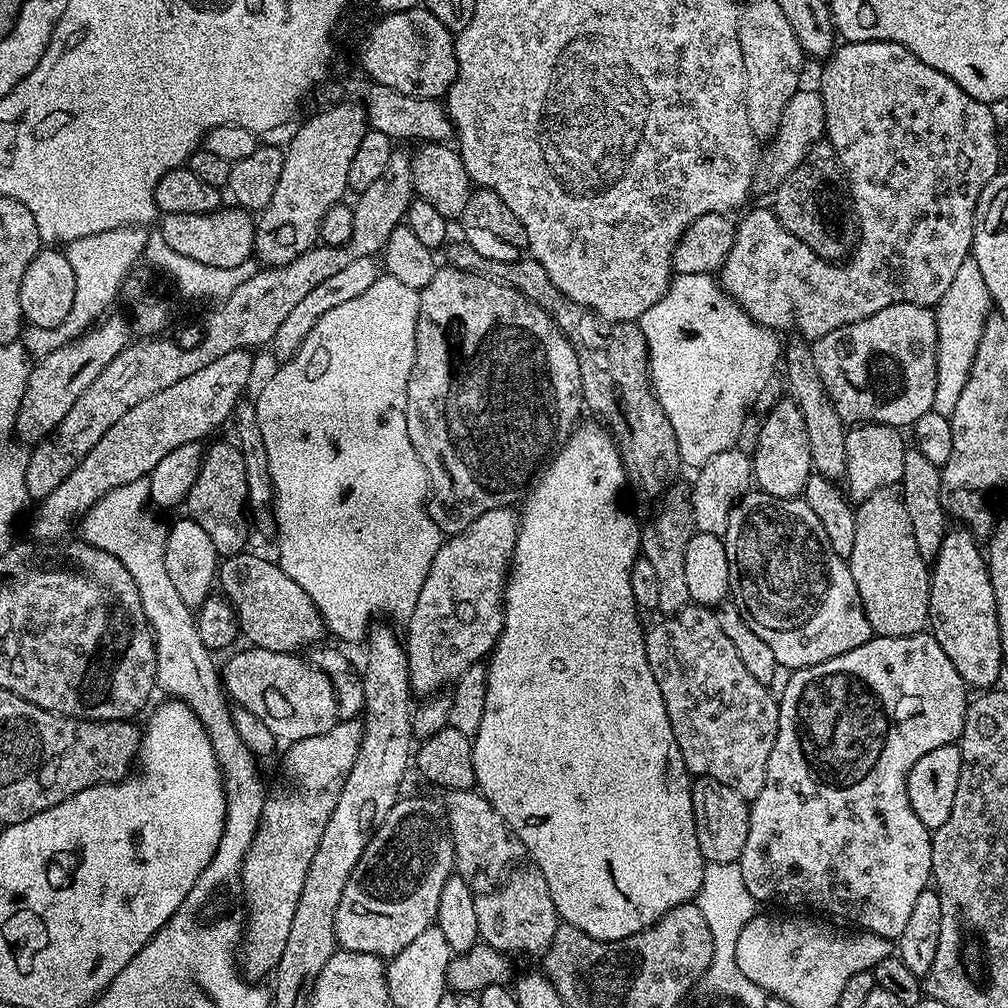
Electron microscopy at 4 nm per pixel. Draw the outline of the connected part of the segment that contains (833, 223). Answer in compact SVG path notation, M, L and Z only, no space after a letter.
M821 138L813 144L798 167L777 186L774 199L778 222L782 222L794 238L806 242L814 254L833 262L849 255L858 239L858 225L852 211L852 197L848 195L846 177L827 139Z

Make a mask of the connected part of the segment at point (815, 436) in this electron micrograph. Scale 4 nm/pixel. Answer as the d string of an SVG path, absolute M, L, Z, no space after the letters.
M804 342L787 345L786 362L788 358L787 395L802 410L802 422L806 422L806 439L810 442L810 458L812 471L817 476L825 476L827 480L840 482L844 479L846 470L846 425L838 414L834 402L826 394L822 382L816 376L812 353L809 345Z

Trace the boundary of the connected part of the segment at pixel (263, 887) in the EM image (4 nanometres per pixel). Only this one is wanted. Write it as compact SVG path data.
M357 718L354 720L340 720L326 734L316 734L314 738L302 738L291 741L284 752L284 776L288 779L288 789L285 792L276 792L267 797L262 810L260 825L256 831L254 842L246 854L243 866L240 867L238 884L244 887L244 904L248 907L248 924L242 928L242 951L238 956L238 964L243 975L253 982L263 981L263 976L271 977L275 973L278 962L282 958L282 950L286 950L286 941L290 935L290 925L294 922L294 910L298 910L298 898L302 898L302 885L306 883L306 870L310 870L310 862L314 859L314 850L318 850L318 842L322 842L322 830L326 830L326 822L330 822L330 814L334 814L334 806L338 806L338 794L342 794L342 786L346 786L346 778L350 774L350 769L354 766L354 758L358 758L358 746L362 746L364 737L364 721Z

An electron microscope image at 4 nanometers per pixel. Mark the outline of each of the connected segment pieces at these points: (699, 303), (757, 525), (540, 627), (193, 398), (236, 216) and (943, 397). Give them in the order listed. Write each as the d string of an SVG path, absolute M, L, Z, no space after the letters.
M712 274L673 275L672 283L668 285L668 293L658 302L654 302L654 306L650 306L650 310L646 310L646 314L640 316L638 323L648 347L648 374L652 377L652 390L656 393L656 401L662 406L666 418L670 418L670 426L674 426L674 438L678 442L680 463L684 466L689 464L689 469L698 469L707 460L714 458L714 454L722 454L722 450L733 447L739 441L736 439L744 428L744 419L753 411L753 404L770 374L778 369L777 361L779 358L781 361L782 358L782 344L780 348L779 342L776 341L777 333L773 329L764 328L758 322L754 322L750 314L746 314L746 310L739 308L735 300L720 287L717 277Z
M759 490L749 491L740 497L732 508L730 522L726 526L726 534L722 538L726 546L726 562L730 562L730 593L731 603L746 618L750 630L770 646L777 665L782 665L795 670L797 668L809 668L815 664L826 662L830 658L838 658L838 654L846 654L846 650L854 650L862 646L866 641L871 640L874 633L870 622L866 618L866 610L862 606L862 598L858 594L858 586L854 586L854 574L850 574L848 562L838 554L834 554L834 546L830 546L830 538L826 538L826 530L822 530L822 522L818 522L818 514L810 510L810 506L803 498L787 500L786 498L774 498L770 494Z
M596 422L591 423L581 423L572 429L572 435L568 437L568 441L551 457L550 463L539 473L538 479L531 485L530 491L527 493L527 496L529 495L528 501L526 501L527 496L523 501L523 504L525 503L524 509L522 507L519 509L516 545L512 551L512 563L508 573L508 582L504 586L504 629L498 638L496 647L492 649L490 659L486 664L488 669L486 714L482 714L482 726L478 726L472 742L472 757L474 758L474 772L476 774L476 783L480 795L486 797L490 802L490 806L494 806L494 810L498 810L498 814L502 814L502 818L508 824L508 829L524 843L525 853L530 857L530 860L532 856L533 861L531 860L531 863L534 865L536 871L542 874L542 878L546 878L546 886L550 886L550 898L554 898L557 916L560 917L563 923L582 930L582 934L590 934L590 938L614 942L622 938L630 938L634 934L646 930L651 924L655 924L657 920L665 916L670 909L677 908L680 904L695 901L696 892L702 886L706 861L702 850L698 846L696 819L694 818L694 810L692 809L693 777L690 775L688 767L684 765L682 750L678 750L678 742L674 738L674 730L670 726L670 714L666 714L666 702L662 702L662 690L658 690L658 682L654 682L654 673L650 671L650 662L646 662L646 646L644 645L646 628L645 625L640 625L640 620L636 617L638 615L636 599L634 598L634 590L630 590L632 567L636 559L641 555L640 533L642 528L639 523L636 525L635 518L624 509L624 504L620 501L620 487L622 489L625 487L626 477L624 475L624 467L620 461L620 451L616 449L616 441L612 439L607 428Z
M242 348L230 350L230 354L214 358L210 366L202 366L202 370L190 374L190 378L182 378L174 382L174 386L150 394L150 398L138 402L138 406L130 406L130 410L126 410L126 414L98 438L94 450L78 462L70 478L66 478L54 494L35 505L32 532L36 536L33 537L40 542L63 541L77 521L110 490L151 476L154 466L158 466L170 450L203 441L203 436L210 435L224 423L227 425L252 376L252 356L251 351Z
M221 206L206 214L167 214L159 221L158 231L166 238L170 250L194 258L194 262L206 262L206 266L242 266L253 259L256 246L256 225L253 217L239 206Z
M969 259L962 262L950 290L942 294L940 303L935 305L936 314L936 389L932 411L946 417L952 417L954 406L958 403L958 394L966 386L970 366L974 362L974 350L978 350L978 338L982 338L984 323L990 315L990 301L986 282L978 262Z

